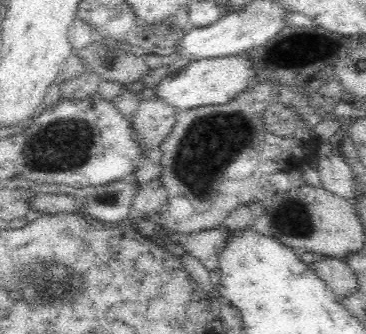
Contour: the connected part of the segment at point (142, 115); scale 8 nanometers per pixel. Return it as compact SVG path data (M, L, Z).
M152 96L149 100L140 100L138 110L130 118L135 140L141 146L143 155L159 148L160 143L169 135L175 125L176 109L163 100Z

